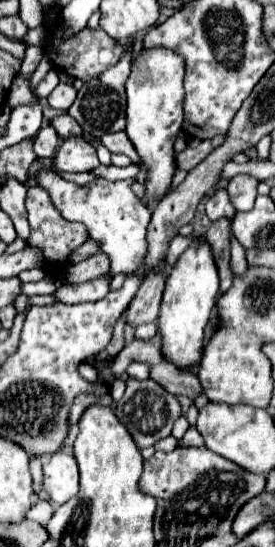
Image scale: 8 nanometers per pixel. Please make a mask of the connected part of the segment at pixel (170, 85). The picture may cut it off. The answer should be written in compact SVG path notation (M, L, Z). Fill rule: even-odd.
M144 49L140 51L140 55L134 59L132 63L132 73L126 81L126 93L128 93L128 109L126 109L126 133L132 141L132 145L136 147L138 155L140 155L140 165L146 169L146 195L144 195L144 203L148 203L148 199L156 199L160 201L160 197L164 197L170 191L172 185L172 177L176 173L176 151L174 151L174 141L178 137L178 131L182 127L182 99L184 99L184 87L182 87L182 79L184 79L184 61L182 57L174 55L170 49Z

